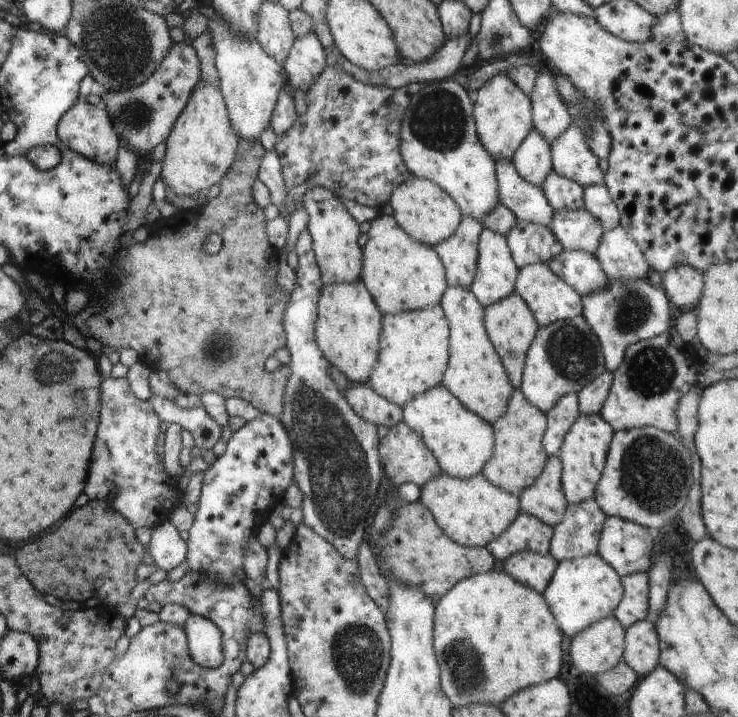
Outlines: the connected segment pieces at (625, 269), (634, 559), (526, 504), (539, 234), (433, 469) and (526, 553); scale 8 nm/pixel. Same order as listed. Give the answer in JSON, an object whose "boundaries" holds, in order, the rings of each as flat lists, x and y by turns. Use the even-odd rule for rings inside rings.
{"boundaries":[[[620,225,604,230,595,256,607,277,612,280,628,282,649,278,651,266,645,260,638,244,627,236]],[[617,516,606,517,597,553,620,576,648,573,656,540,656,533,648,527]],[[559,456,547,457,538,480,524,488,519,496,522,514,534,516,554,528,566,516,567,500,562,494,562,461]],[[518,219,505,238,518,268,536,262,547,264,564,250,550,228,529,221]],[[404,420,400,424,396,424,394,428,388,429,388,433,380,441,379,455,384,472,388,473,390,482,392,481,392,484,395,484,396,487,404,484,404,482,412,482,418,488,422,488,430,480,438,478,440,472,442,472,434,454,426,448,422,438,412,428,408,428,408,424]],[[519,550,512,556,509,556,504,562,504,572,528,586,536,592,542,594,556,567,558,561,548,552,548,554,534,554,529,550]]]}

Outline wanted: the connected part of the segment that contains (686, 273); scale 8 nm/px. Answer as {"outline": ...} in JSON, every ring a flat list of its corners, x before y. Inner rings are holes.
{"outline":[[678,264,662,277,664,292,668,300,681,311,683,308,696,309,703,291,703,276,688,264]]}

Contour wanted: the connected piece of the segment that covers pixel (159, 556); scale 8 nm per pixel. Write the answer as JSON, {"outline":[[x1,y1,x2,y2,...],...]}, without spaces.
{"outline":[[165,521,160,527,153,530,148,548,154,559,154,566,167,573,174,570,187,558,187,542,182,540,170,521]]}

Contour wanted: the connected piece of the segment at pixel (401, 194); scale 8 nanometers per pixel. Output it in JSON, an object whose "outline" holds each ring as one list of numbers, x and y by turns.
{"outline":[[415,175,394,188,389,204,394,209,393,218,397,224,411,238,432,248,447,240,457,230,463,218,454,200,438,184]]}

